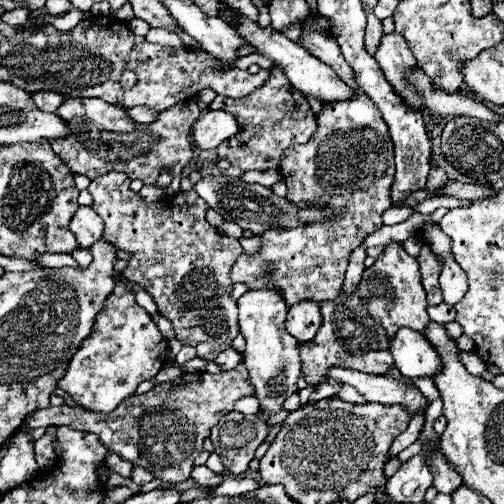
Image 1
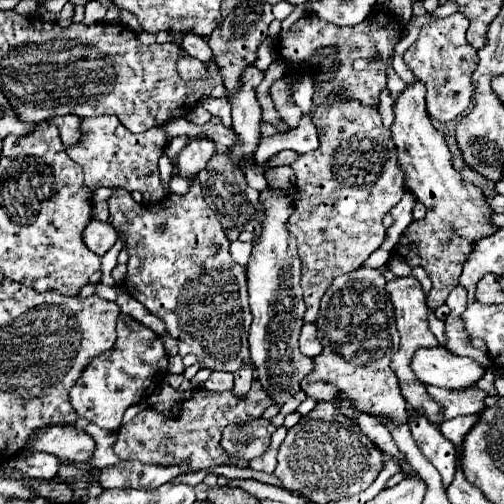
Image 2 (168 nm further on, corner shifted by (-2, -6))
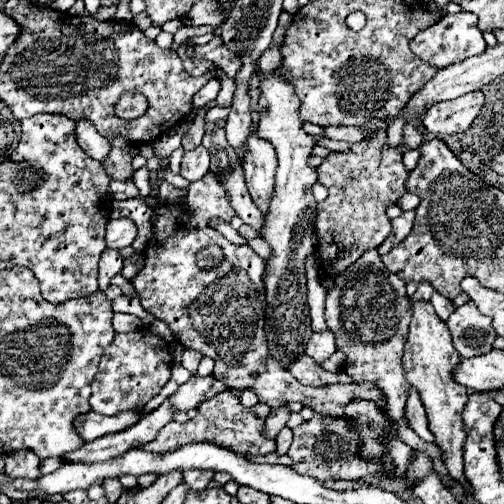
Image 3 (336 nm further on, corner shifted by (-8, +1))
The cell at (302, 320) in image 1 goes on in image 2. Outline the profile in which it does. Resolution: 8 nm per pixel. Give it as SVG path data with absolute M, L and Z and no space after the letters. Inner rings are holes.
M306 323L300 333L300 351L306 353L306 357L316 357L322 353L322 345L316 339L316 325Z

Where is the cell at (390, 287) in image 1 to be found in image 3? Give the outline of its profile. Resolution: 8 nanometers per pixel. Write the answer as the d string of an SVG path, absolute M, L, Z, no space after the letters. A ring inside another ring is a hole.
M414 300L412 302L412 322L410 322L410 332L408 340L404 346L404 356L402 356L402 370L404 378L408 384L418 390L420 400L426 408L428 414L428 428L432 430L436 438L436 446L442 448L444 452L444 462L448 468L448 474L460 482L464 482L462 476L462 444L464 444L464 426L460 420L460 412L464 410L464 404L468 402L468 390L460 384L456 384L450 376L450 370L456 366L458 352L452 346L452 338L448 332L448 326L436 316L434 308L430 302L424 300Z

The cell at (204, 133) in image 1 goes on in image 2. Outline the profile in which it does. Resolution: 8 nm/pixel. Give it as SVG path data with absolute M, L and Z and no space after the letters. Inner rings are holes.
M194 137L190 143L184 147L184 151L176 157L176 169L180 177L196 177L198 171L202 171L208 163L208 159L216 153L214 151L214 141L204 139L204 137Z

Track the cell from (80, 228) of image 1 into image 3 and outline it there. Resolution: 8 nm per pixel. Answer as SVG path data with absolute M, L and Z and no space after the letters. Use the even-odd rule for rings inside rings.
M110 218L106 224L106 248L120 250L136 238L136 226L130 218Z

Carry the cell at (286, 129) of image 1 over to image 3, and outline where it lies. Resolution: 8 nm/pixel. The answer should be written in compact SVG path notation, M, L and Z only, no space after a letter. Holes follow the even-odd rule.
M218 78L208 80L208 84L194 96L194 106L200 108L200 106L204 106L204 104L210 104L212 100L216 100L218 92L220 92L220 82L218 82Z

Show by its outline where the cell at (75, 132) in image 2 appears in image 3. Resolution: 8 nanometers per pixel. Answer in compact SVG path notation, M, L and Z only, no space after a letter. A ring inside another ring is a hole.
M86 118L76 120L76 140L78 146L96 160L102 160L108 154L108 140Z

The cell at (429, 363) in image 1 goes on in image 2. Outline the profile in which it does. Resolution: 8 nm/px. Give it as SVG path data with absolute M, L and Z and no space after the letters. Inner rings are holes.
M444 347L420 349L414 355L412 371L424 385L444 389L466 389L476 385L486 369L470 357L458 357Z

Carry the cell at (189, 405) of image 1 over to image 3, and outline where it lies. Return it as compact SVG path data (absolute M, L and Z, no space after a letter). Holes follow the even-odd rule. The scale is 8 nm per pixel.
M232 390L220 392L218 396L204 400L198 408L196 408L196 416L190 418L188 422L180 424L180 422L168 422L156 436L156 440L138 446L140 450L148 450L148 452L166 452L166 450L176 450L180 446L192 444L192 442L210 442L222 448L228 448L232 452L240 452L240 454L248 454L248 456L260 456L260 454L268 454L272 450L276 450L274 440L264 440L264 436L260 436L260 428L264 426L264 420L268 418L268 404L258 402L252 408L246 408L240 404L240 400L234 396Z

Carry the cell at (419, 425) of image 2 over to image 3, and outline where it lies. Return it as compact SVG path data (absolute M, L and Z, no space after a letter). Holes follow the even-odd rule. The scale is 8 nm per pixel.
M412 388L408 402L406 402L406 416L408 416L408 424L410 428L424 440L424 442L434 442L434 434L428 428L428 420L426 420L426 412L424 406L420 402L418 392Z

